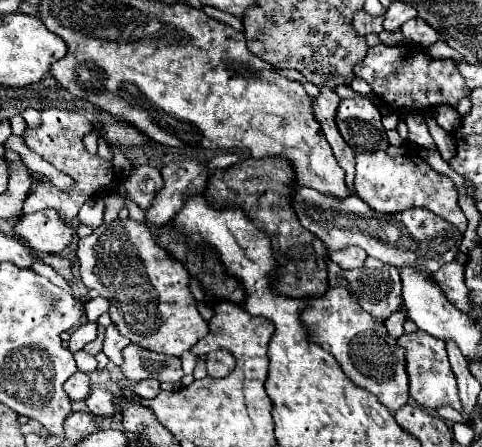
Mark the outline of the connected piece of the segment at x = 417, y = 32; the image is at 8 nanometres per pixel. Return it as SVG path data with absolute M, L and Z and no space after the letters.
M420 17L404 23L404 25L400 27L400 31L404 33L404 37L406 37L408 43L416 43L416 45L422 45L422 47L430 47L430 45L434 45L434 43L440 39L440 35L436 33L436 29L432 29L432 27L430 27L424 19L420 19Z

